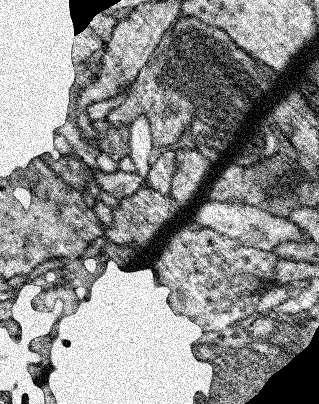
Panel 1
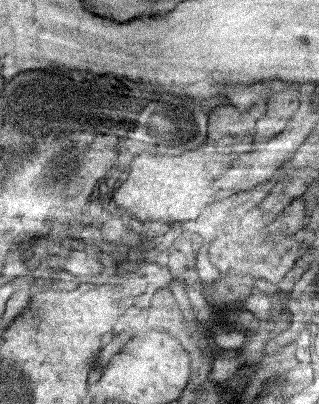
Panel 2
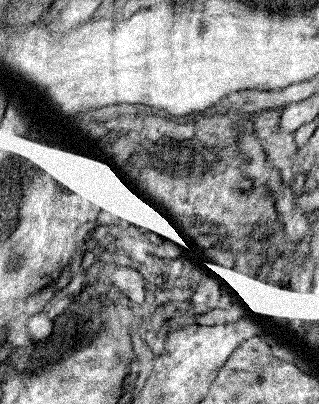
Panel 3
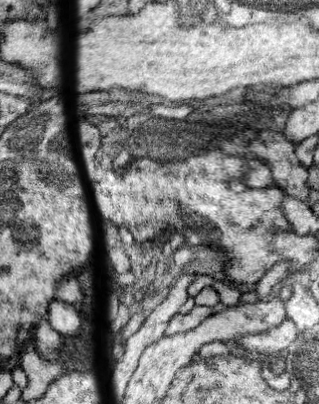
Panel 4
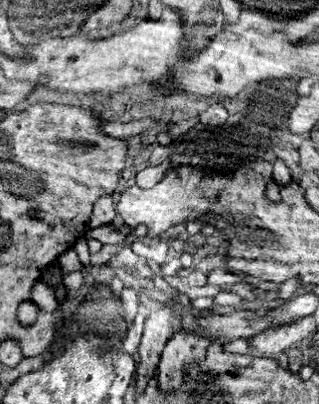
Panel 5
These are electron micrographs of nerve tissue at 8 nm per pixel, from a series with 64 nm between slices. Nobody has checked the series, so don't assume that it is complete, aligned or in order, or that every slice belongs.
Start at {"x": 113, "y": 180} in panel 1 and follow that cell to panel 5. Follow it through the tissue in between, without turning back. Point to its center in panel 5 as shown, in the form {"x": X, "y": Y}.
{"x": 130, "y": 296}

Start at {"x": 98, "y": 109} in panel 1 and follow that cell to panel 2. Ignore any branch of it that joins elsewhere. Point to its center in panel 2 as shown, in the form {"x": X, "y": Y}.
{"x": 14, "y": 263}

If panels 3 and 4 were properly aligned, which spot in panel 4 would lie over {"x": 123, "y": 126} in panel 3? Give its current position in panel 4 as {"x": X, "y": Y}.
{"x": 113, "y": 112}

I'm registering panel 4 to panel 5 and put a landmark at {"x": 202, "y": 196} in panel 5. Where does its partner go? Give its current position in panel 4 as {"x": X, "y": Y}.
{"x": 167, "y": 201}

